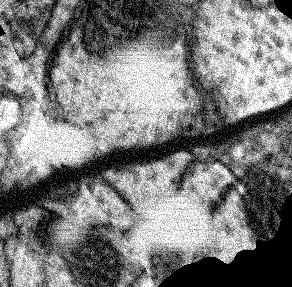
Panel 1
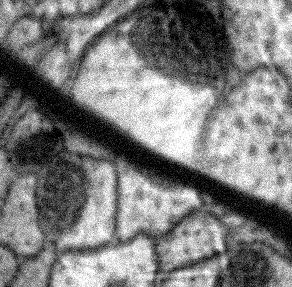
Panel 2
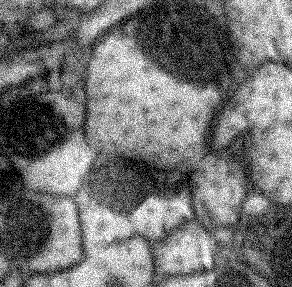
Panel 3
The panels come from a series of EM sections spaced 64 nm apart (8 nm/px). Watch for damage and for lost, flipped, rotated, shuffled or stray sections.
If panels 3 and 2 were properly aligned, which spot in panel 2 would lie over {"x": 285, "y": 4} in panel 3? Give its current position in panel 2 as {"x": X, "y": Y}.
{"x": 279, "y": 7}

